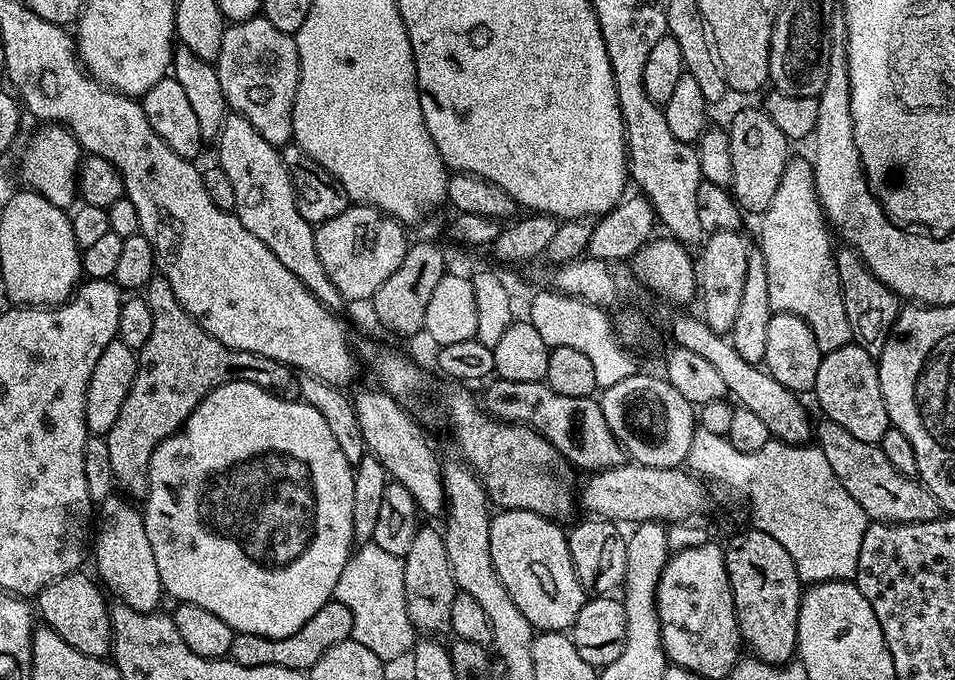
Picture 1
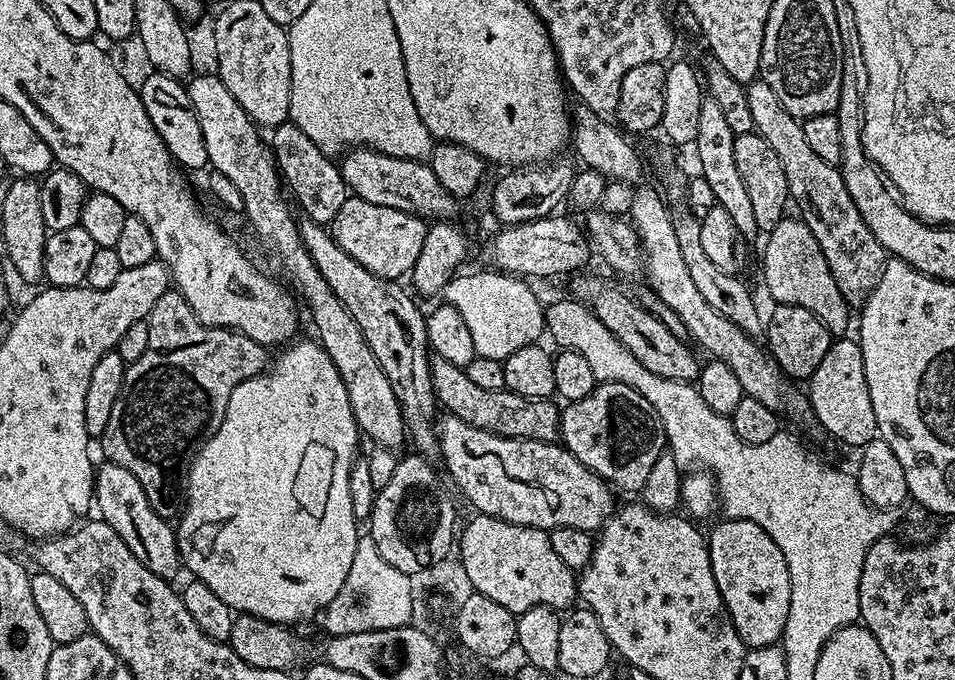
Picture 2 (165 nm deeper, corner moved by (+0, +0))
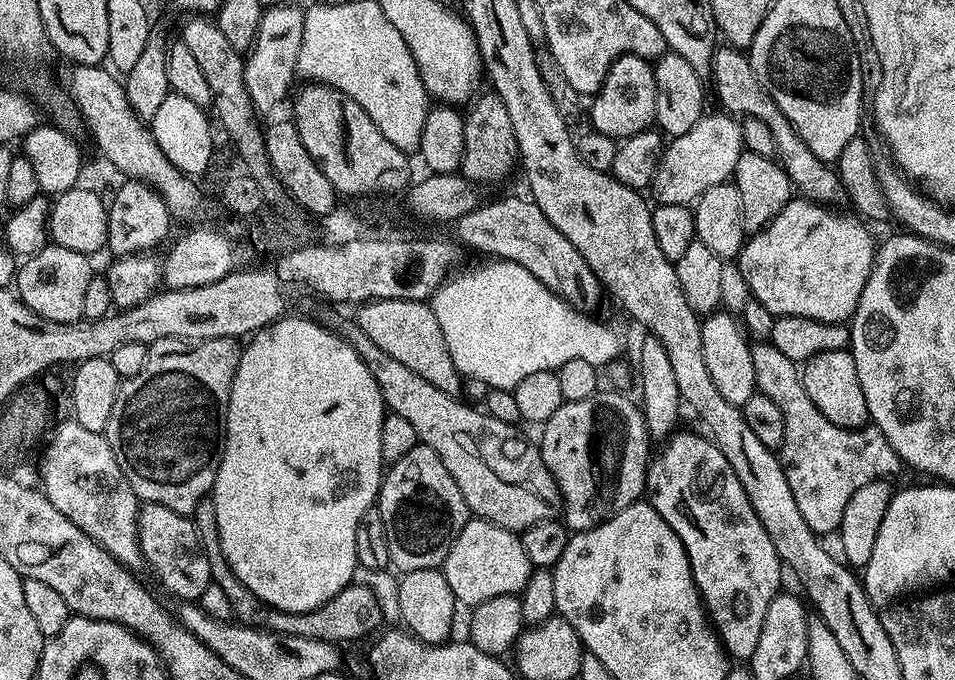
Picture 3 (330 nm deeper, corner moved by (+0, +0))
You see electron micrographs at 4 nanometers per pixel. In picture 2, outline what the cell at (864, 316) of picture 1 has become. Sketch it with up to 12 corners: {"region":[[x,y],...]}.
{"region":[[763,78],[747,85],[755,132],[778,154],[791,203],[852,310],[889,253],[844,174]]}

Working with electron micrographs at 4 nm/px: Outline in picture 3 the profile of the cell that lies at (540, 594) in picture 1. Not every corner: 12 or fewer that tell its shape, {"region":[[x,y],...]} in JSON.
{"region":[[472,518],[442,571],[475,606],[523,592],[534,569],[517,533]]}

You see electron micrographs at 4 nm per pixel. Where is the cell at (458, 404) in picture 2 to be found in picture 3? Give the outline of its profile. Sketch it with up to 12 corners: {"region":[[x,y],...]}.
{"region":[[369,300],[357,326],[402,366],[459,397],[462,377],[423,300]]}

